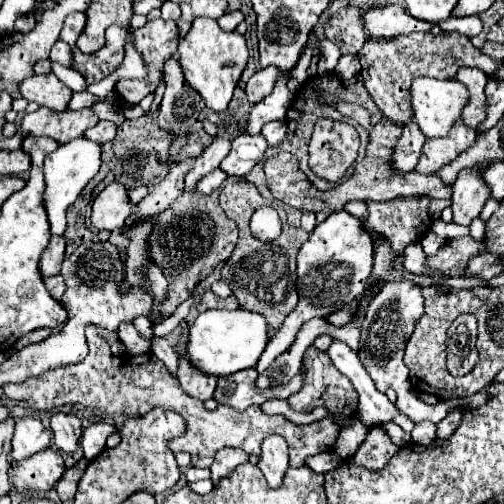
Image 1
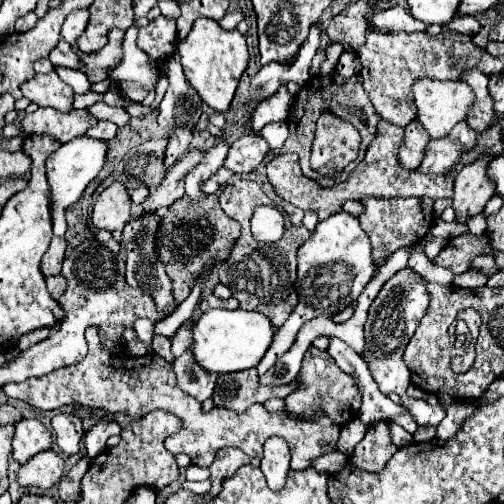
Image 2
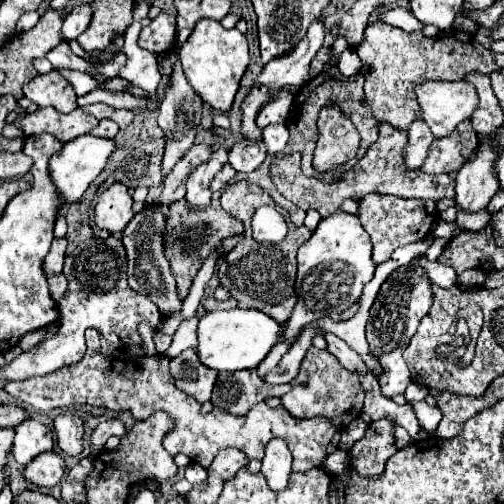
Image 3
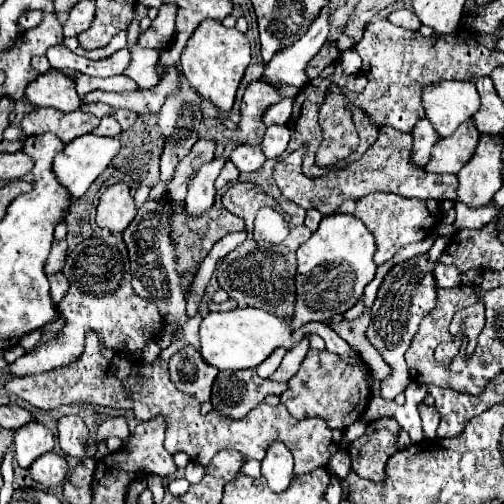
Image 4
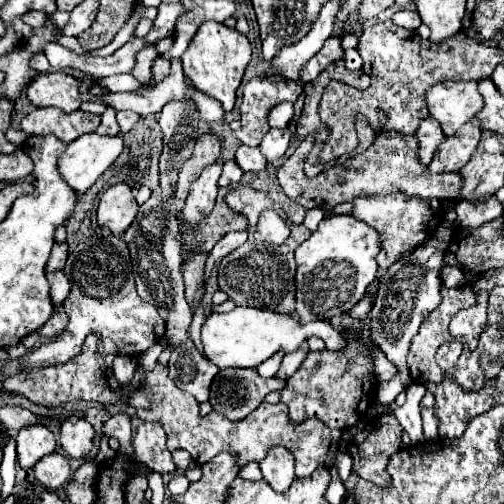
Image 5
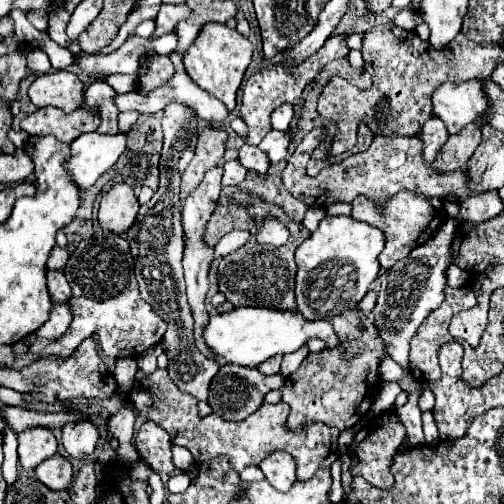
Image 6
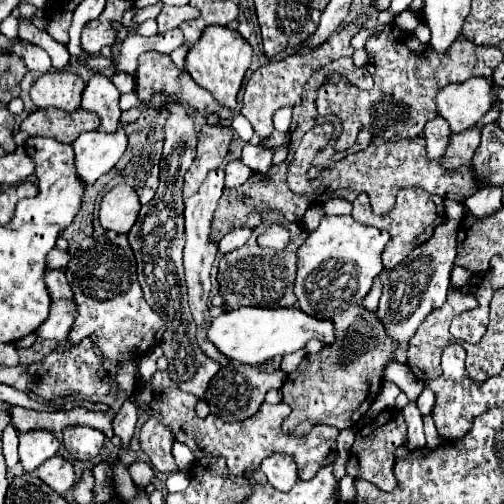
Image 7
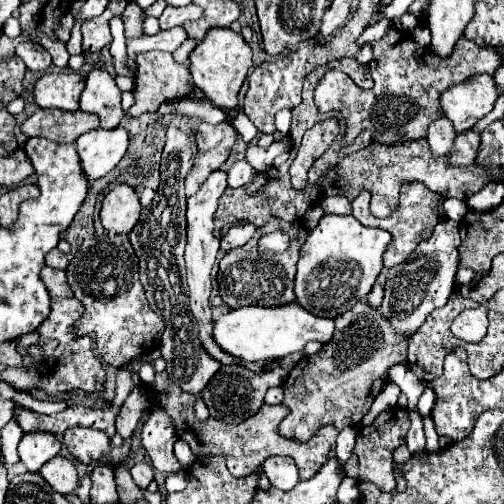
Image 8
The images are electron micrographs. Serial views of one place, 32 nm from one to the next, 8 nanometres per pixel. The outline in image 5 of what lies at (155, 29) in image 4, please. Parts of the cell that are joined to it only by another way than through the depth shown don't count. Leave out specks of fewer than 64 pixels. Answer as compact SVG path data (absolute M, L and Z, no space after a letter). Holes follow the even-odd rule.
M160 4L158 16L154 20L154 28L144 40L148 40L148 44L154 44L156 38L164 38L164 36L172 34L172 28L182 14L186 14L186 8L180 4Z

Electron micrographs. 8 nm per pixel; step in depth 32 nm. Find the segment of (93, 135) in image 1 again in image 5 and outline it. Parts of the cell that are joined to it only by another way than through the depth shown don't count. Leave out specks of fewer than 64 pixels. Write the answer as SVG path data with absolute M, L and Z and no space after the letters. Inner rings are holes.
M106 106L104 114L102 114L100 118L102 118L102 122L100 122L100 126L96 128L96 132L98 132L98 134L116 136L116 134L120 132L120 126L118 126L118 122L116 122L116 110L114 110L112 106Z

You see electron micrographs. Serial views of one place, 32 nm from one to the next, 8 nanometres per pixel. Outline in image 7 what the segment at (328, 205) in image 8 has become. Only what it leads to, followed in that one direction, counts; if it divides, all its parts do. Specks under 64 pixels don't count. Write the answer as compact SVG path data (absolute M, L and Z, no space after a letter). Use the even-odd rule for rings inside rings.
M330 198L322 204L326 214L350 214L352 212L352 204L344 198Z

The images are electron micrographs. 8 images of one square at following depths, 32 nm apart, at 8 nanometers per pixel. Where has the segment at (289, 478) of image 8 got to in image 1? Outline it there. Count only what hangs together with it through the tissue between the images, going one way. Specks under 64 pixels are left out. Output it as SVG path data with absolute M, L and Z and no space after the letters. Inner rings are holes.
M282 436L264 438L258 468L266 476L270 488L280 488L282 478L288 470L288 444Z

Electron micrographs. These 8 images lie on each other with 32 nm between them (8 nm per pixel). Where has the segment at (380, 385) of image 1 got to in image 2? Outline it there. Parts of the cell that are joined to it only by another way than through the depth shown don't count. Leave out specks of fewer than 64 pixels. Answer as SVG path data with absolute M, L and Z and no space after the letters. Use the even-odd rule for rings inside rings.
M402 268L382 286L380 294L376 296L376 300L370 306L368 320L366 320L366 326L364 326L366 346L368 346L364 360L368 362L368 368L374 376L374 380L378 382L380 392L386 394L386 396L390 392L396 392L398 396L402 396L404 398L402 404L416 416L416 422L420 426L436 426L444 418L444 408L440 408L440 404L438 406L428 404L428 410L424 412L422 410L424 400L406 400L406 388L410 386L410 372L408 372L408 366L402 360L402 354L404 354L408 340L414 336L416 326L420 324L422 316L428 310L428 304L430 304L428 298L430 296L428 296L428 290L426 290L426 280L420 274L416 274L414 270Z

